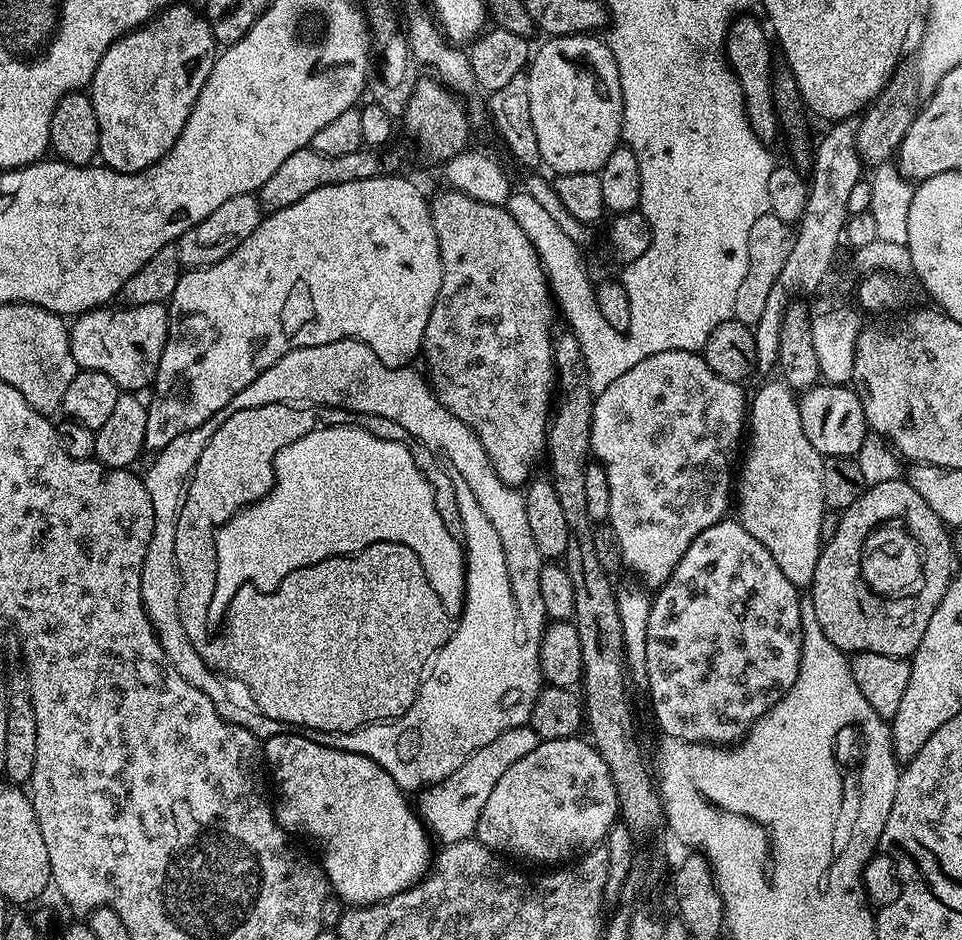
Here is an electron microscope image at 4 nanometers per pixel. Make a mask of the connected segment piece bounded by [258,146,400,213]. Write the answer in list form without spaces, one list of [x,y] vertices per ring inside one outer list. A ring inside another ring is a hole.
[[[311,146],[302,150],[294,150],[270,178],[260,187],[258,199],[261,209],[265,213],[277,212],[286,206],[294,206],[301,198],[306,198],[314,190],[322,186],[342,186],[342,182],[362,182],[366,178],[384,174],[392,174],[397,171],[400,164],[400,152],[396,148],[389,147],[384,151],[376,151],[367,146],[354,150],[354,154],[342,154],[342,158],[330,158],[326,154],[318,154]]]

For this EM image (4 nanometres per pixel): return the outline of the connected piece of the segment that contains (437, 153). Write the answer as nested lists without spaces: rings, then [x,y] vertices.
[[[417,79],[414,94],[406,106],[402,123],[406,131],[412,135],[414,143],[420,147],[420,152],[433,166],[445,160],[454,158],[469,147],[468,144],[468,112],[459,95],[452,89],[444,87],[439,79]]]

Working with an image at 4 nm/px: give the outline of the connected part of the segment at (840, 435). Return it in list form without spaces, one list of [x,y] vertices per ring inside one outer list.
[[[817,382],[805,392],[799,393],[798,405],[802,418],[802,430],[806,430],[806,438],[810,438],[810,446],[814,446],[814,450],[818,450],[825,458],[829,456],[855,457],[862,442],[870,435],[862,402],[852,386]]]

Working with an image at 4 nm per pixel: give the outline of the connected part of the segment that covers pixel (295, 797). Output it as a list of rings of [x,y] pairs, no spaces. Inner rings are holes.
[[[282,730],[269,736],[263,741],[262,747],[264,762],[274,785],[276,821],[289,834],[301,832],[316,840],[320,847],[318,856],[328,876],[328,887],[345,900],[345,905],[377,904],[407,890],[409,881],[400,880],[396,884],[396,875],[400,872],[396,860],[420,860],[424,870],[431,869],[433,837],[414,811],[413,805],[412,808],[408,805],[409,797],[404,789],[396,785],[394,778],[390,778],[382,766],[362,754],[322,746],[311,735],[296,730]]]

